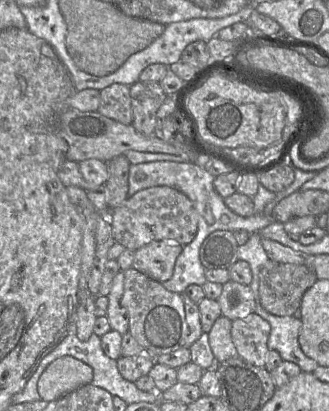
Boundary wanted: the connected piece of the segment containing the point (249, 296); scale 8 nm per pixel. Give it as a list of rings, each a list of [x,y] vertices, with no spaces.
[[[232,280],[222,285],[218,298],[221,314],[231,321],[242,319],[255,311],[254,295],[250,285]]]

